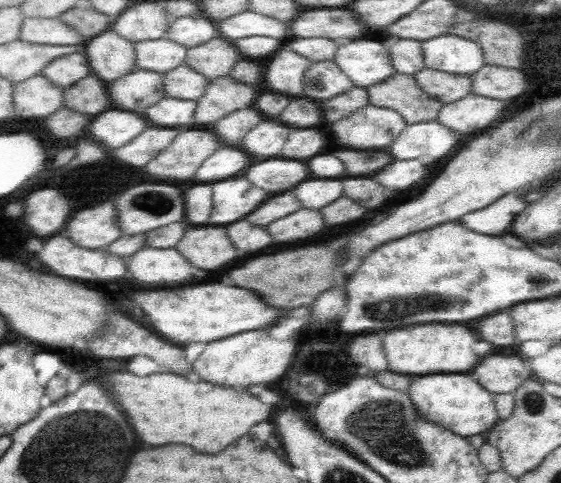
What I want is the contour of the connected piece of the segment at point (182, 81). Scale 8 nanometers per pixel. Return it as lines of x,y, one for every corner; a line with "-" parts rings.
181,64
163,73
163,92
167,97
195,101
203,95
208,81
203,75

